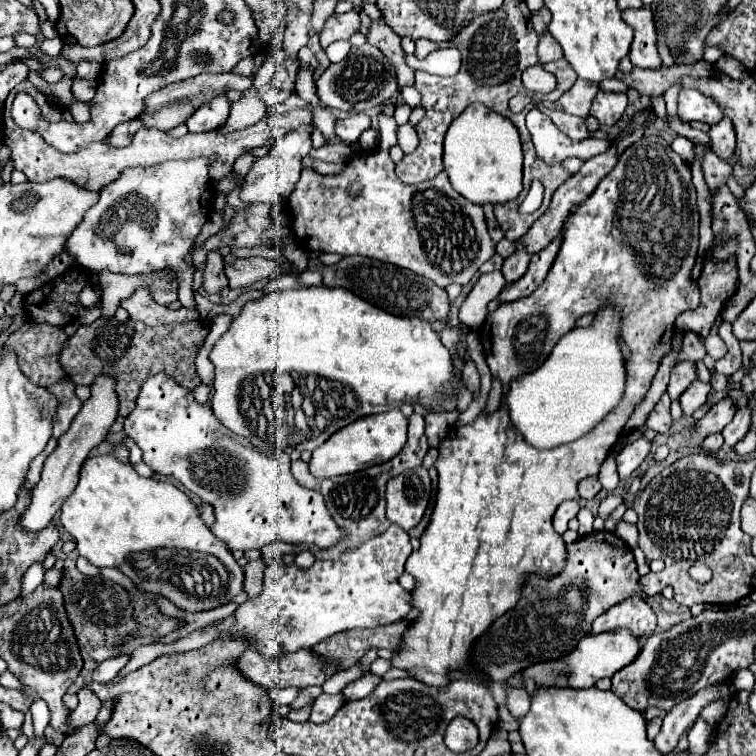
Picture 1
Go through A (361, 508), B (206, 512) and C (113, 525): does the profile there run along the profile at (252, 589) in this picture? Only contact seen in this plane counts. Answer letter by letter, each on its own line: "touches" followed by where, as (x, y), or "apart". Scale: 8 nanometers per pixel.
A: apart
B: apart
C: touches (243, 579)

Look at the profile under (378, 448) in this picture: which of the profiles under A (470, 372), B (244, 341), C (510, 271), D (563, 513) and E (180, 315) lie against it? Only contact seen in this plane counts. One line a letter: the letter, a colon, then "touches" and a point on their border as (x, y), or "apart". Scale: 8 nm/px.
A: apart
B: touches (374, 413)
C: apart
D: apart
E: apart

